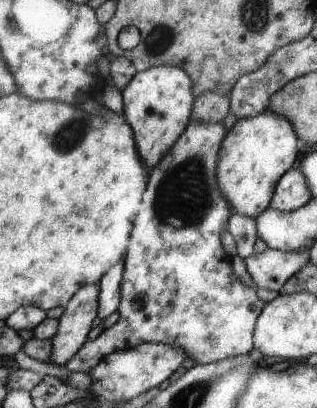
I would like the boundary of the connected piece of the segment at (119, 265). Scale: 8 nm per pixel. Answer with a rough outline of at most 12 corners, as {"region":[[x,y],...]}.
{"region":[[120,258],[100,280],[98,320],[118,310],[124,270]]}

